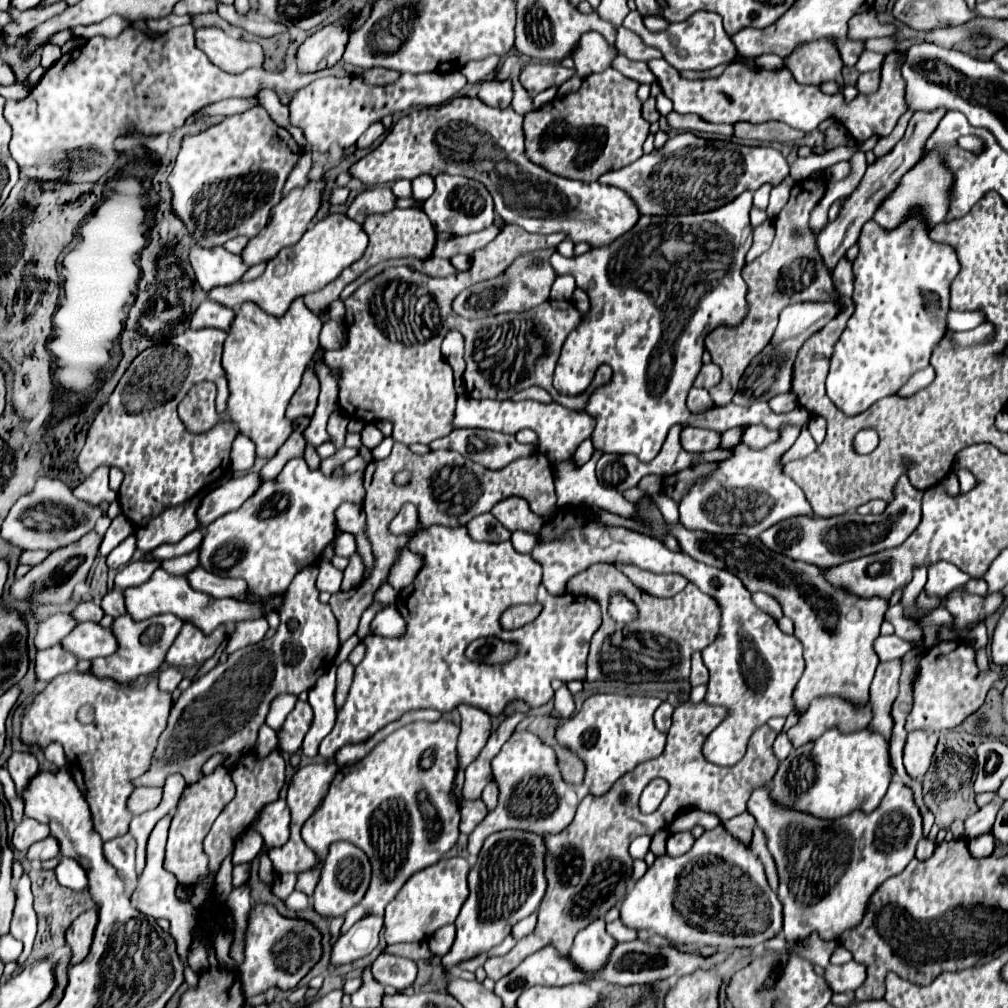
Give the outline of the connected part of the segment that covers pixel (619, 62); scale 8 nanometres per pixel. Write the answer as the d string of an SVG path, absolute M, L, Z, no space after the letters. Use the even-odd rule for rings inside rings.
M618 56L618 58L612 62L612 68L622 70L624 76L628 76L628 78L640 80L640 84L652 84L652 82L656 80L656 78L652 76L652 70L648 68L646 62L630 60L630 58L626 58L626 56Z

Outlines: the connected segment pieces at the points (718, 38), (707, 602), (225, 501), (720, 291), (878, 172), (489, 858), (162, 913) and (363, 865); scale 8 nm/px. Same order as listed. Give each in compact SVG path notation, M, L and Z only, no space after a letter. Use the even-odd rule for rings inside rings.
M632 10L626 16L622 26L632 30L632 32L636 32L644 40L644 44L658 48L664 54L664 60L668 64L672 64L674 68L678 68L678 70L708 70L708 68L714 68L714 66L718 66L722 62L734 60L738 56L730 36L726 34L726 30L722 26L722 16L716 14L716 12L700 10L700 12L692 14L688 20L684 20L684 22L670 24L664 32L650 32L650 30L644 28L640 12Z
M592 564L578 576L572 576L568 584L570 594L580 594L596 600L602 608L602 624L596 630L590 646L588 656L588 676L586 680L622 680L622 682L670 682L670 680L688 680L690 678L690 658L696 650L704 650L708 644L712 644L720 632L720 614L722 608L716 598L700 592L696 584L688 584L682 592L678 592L672 598L656 598L640 590L628 576L624 576L616 566L612 564ZM614 590L622 590L640 610L638 620L630 624L616 624L608 616L608 596Z
M248 472L242 478L232 478L230 482L210 490L202 498L200 508L196 510L200 526L206 528L208 524L212 524L216 518L224 516L226 512L240 508L244 504L244 500L256 492L258 486L260 486L258 474Z
M742 192L742 196L738 196L736 200L728 202L726 206L722 208L716 208L716 210L710 210L710 212L704 212L704 214L688 214L688 216L640 216L636 228L632 228L630 232L626 232L626 236L620 236L614 244L610 244L608 248L592 248L588 250L586 254L582 256L572 256L572 258L564 258L562 254L554 252L550 256L550 266L554 268L556 274L572 274L576 278L576 286L582 288L588 296L590 296L590 312L582 318L580 326L570 332L570 336L566 338L564 346L562 346L562 354L558 358L558 364L556 364L556 372L554 372L554 388L560 392L560 394L578 394L578 392L584 392L596 372L596 368L600 364L610 364L612 366L612 378L610 382L598 386L598 390L594 390L594 394L588 398L586 402L586 412L590 416L596 418L596 428L592 432L592 440L594 440L594 446L602 452L612 452L612 454L634 454L640 462L650 462L656 458L656 454L660 452L662 444L664 444L664 438L670 430L672 424L686 424L686 426L704 426L704 428L710 428L710 430L716 430L716 432L724 432L728 428L734 428L734 426L742 426L742 424L764 424L766 428L774 428L774 430L780 430L782 426L798 426L798 428L804 428L804 424L810 420L810 412L804 410L802 406L796 406L792 412L784 412L784 414L776 414L768 402L758 402L758 404L752 404L748 408L744 406L736 406L736 404L728 404L724 406L722 410L708 410L700 416L694 416L690 414L690 410L686 408L686 396L688 396L688 390L692 388L700 368L702 368L702 348L704 348L704 338L708 332L712 332L716 326L734 326L738 322L742 322L744 314L746 314L746 282L742 280L740 272L744 268L744 256L752 244L752 224L750 224L750 210L752 210L752 192ZM700 246L718 246L718 260L712 260L710 258L710 250L708 248L700 248Z
M938 108L934 112L914 112L914 116L912 116L902 140L886 156L876 158L868 166L860 186L850 194L850 200L846 200L846 208L842 208L842 216L838 216L834 222L830 222L826 232L820 232L820 236L818 236L818 252L820 252L822 260L824 260L824 266L830 272L834 270L834 264L838 264L838 260L844 258L846 250L858 242L858 232L862 230L862 224L866 224L866 220L872 220L878 204L886 198L886 194L890 194L898 186L902 174L906 170L910 170L916 164L916 160L920 160L928 138L936 130L936 126L938 126L938 122L942 120L944 114L946 114L946 110L942 110L942 108Z
M502 830L486 840L478 864L468 874L470 896L456 920L456 940L450 952L440 962L444 970L472 960L498 946L518 920L530 916L540 906L546 890L542 864L544 854L546 850L542 838L526 830Z
M168 812L164 818L158 820L158 824L154 826L154 830L152 830L152 834L150 834L150 838L148 838L148 846L146 846L146 868L144 868L144 872L142 872L142 876L140 876L140 882L138 882L138 888L136 888L134 896L132 896L132 900L134 900L136 908L138 908L142 914L152 916L152 918L156 918L156 920L158 920L158 918L170 920L170 934L172 934L172 938L176 940L178 956L182 958L182 964L184 964L184 968L186 968L186 970L184 970L184 978L188 978L186 984L188 984L188 986L196 986L198 975L190 968L186 956L190 954L192 928L196 926L198 912L196 912L190 904L180 902L180 900L176 898L176 884L178 884L178 880L176 880L170 872L166 872L166 870L162 868L164 846L166 846L166 836L168 836L170 820L172 820L172 814Z
M334 842L330 846L328 858L322 868L320 882L312 896L316 900L316 912L324 918L338 918L338 916L346 914L352 906L356 906L364 898L364 894L370 886L370 878L372 878L372 864L370 864L368 856L350 842Z

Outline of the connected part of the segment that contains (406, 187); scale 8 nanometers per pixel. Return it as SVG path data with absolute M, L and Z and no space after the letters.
M398 180L392 184L392 190L398 198L412 198L412 182L410 180Z

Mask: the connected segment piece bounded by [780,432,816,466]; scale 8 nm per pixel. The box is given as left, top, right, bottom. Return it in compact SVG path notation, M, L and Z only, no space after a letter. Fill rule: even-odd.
M800 432L798 440L792 444L792 448L790 448L788 452L784 452L784 454L782 454L780 464L784 466L784 464L786 464L786 462L790 462L790 460L796 460L796 458L808 456L814 448L816 448L816 442L814 442L812 434L810 434L810 432Z

